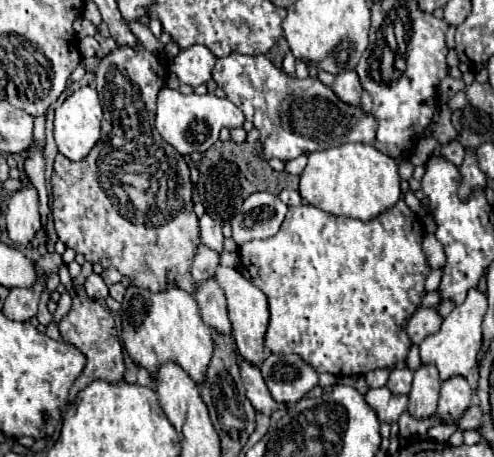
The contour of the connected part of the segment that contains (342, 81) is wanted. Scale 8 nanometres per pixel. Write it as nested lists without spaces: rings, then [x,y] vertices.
[[[356,70],[338,74],[336,80],[334,80],[334,84],[332,84],[332,90],[334,90],[336,96],[338,96],[340,100],[344,100],[346,104],[354,104],[354,106],[360,104],[362,86],[360,86],[360,80],[358,80]]]

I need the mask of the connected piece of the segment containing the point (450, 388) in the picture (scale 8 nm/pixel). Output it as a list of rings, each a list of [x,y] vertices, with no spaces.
[[[452,376],[442,382],[440,386],[440,398],[438,398],[438,410],[436,414],[442,416],[444,422],[454,422],[472,400],[472,386],[464,376]]]

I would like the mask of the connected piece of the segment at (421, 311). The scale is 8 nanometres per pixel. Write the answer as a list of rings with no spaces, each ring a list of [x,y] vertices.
[[[418,308],[408,320],[406,332],[414,344],[420,344],[428,334],[434,334],[440,328],[442,320],[444,318],[438,314],[436,308]]]

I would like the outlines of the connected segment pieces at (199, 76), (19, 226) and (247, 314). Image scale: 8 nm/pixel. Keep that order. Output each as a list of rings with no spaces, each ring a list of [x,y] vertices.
[[[190,46],[172,60],[170,70],[178,76],[182,84],[196,88],[212,78],[214,64],[216,56],[206,46]]]
[[[22,180],[22,186],[14,192],[6,210],[6,230],[16,244],[28,244],[40,228],[38,192],[30,188],[30,180]]]
[[[220,266],[216,270],[216,280],[220,282],[220,286],[226,294],[226,300],[228,300],[228,316],[230,316],[230,322],[232,322],[232,336],[236,340],[238,354],[248,364],[260,366],[262,360],[264,360],[264,336],[266,336],[268,322],[270,322],[266,294],[260,288],[256,288],[250,280],[246,280],[240,272],[236,272],[234,268]]]

